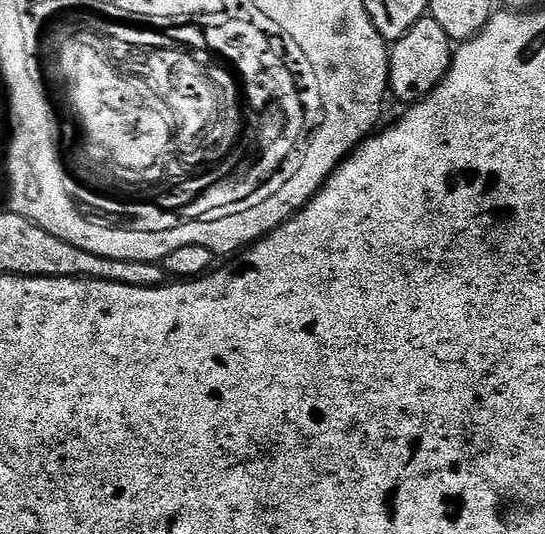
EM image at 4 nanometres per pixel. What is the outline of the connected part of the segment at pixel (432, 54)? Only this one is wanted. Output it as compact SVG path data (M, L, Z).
M424 17L404 33L404 37L393 40L390 47L390 85L389 94L394 95L405 105L413 105L428 97L444 81L451 61L454 60L456 47L444 33L440 21Z

